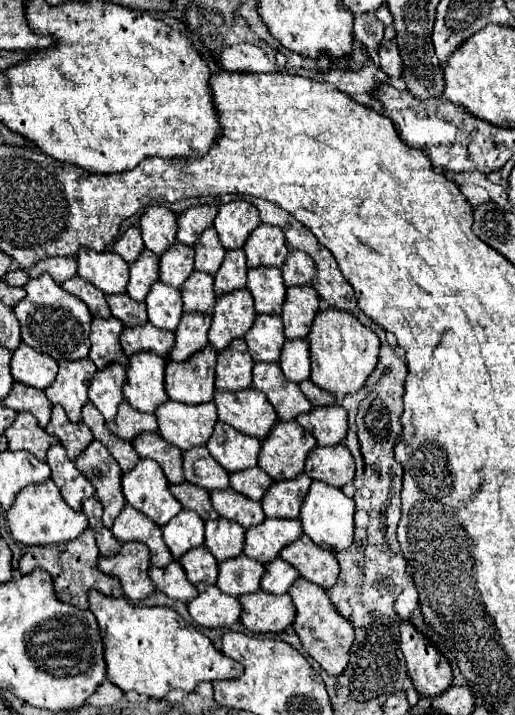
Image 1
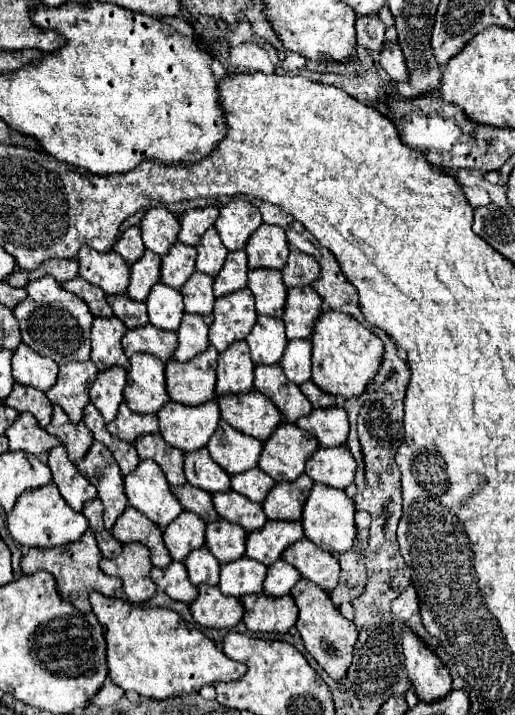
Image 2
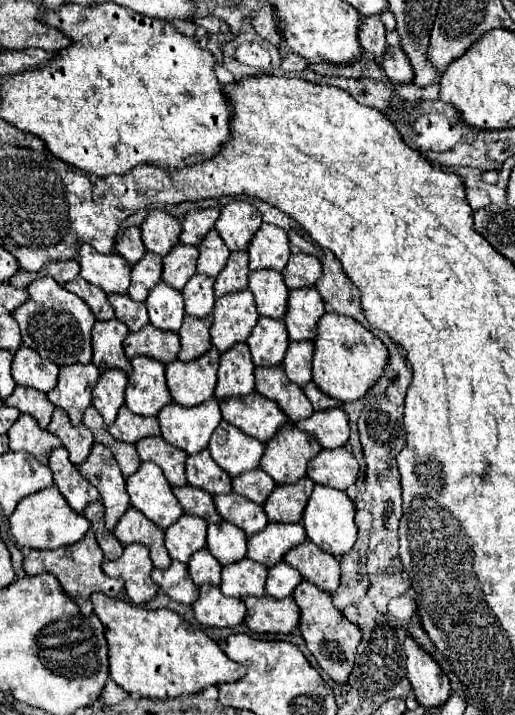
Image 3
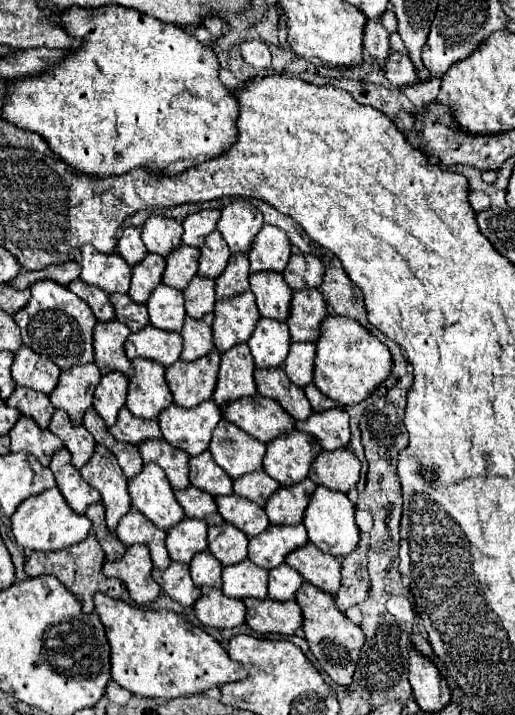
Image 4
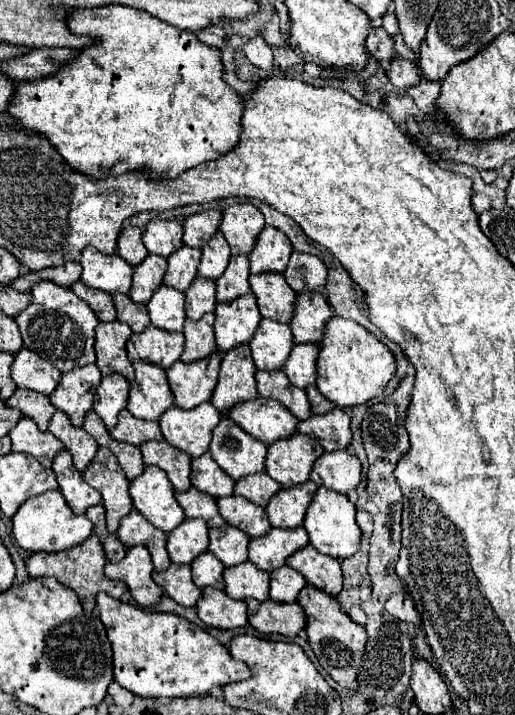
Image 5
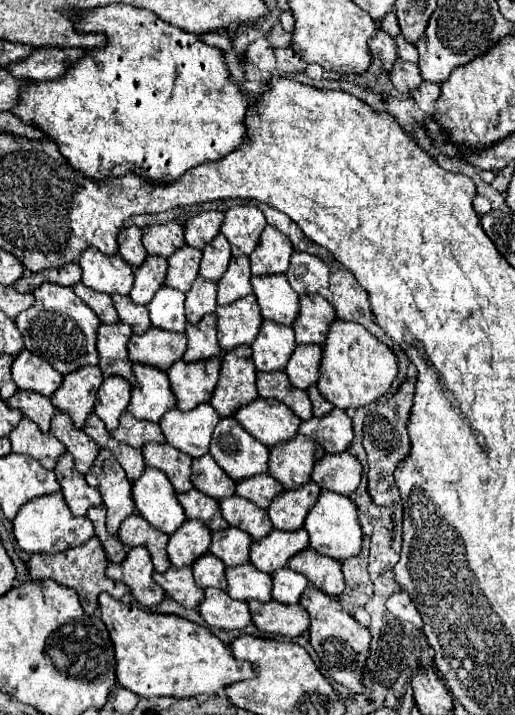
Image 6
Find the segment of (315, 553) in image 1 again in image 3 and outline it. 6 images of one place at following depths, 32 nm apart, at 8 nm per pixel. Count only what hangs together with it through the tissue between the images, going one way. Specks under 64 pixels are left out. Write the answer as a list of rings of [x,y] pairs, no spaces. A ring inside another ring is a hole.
[[[310,540],[292,548],[284,556],[284,562],[288,562],[292,568],[296,568],[304,580],[316,584],[320,590],[324,590],[328,594],[336,592],[336,588],[340,584],[340,562],[332,554],[322,552]]]

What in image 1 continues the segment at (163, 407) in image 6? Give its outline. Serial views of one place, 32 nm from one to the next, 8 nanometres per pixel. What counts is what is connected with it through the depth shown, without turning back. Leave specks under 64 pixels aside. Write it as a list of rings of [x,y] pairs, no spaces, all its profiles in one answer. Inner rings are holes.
[[[136,352],[128,358],[130,366],[126,370],[126,384],[124,384],[124,398],[132,408],[138,412],[154,412],[160,404],[168,400],[166,388],[164,388],[164,368],[166,360],[156,356],[154,352]]]

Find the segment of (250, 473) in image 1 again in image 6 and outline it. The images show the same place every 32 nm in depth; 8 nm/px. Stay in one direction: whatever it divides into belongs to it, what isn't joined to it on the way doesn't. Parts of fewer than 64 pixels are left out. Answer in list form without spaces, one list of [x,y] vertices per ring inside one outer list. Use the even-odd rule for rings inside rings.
[[[258,474],[258,476],[252,476],[252,478],[240,480],[236,484],[236,496],[242,496],[242,498],[250,500],[264,510],[270,506],[270,502],[280,492],[284,492],[284,488],[270,474]]]

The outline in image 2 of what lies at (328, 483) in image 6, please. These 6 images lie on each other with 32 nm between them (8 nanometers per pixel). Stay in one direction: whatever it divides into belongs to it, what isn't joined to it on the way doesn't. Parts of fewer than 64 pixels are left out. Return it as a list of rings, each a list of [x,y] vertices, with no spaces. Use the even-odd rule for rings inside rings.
[[[346,446],[338,448],[320,448],[308,462],[306,474],[320,484],[344,490],[354,482],[356,460]]]

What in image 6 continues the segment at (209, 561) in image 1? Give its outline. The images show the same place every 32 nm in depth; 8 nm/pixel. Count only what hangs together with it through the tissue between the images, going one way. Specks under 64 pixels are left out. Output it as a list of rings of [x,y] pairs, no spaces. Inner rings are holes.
[[[210,552],[204,554],[202,558],[198,558],[194,564],[194,580],[200,588],[220,588],[220,590],[226,590],[228,588],[228,582],[224,580],[224,562],[220,562],[216,556],[212,556]]]

